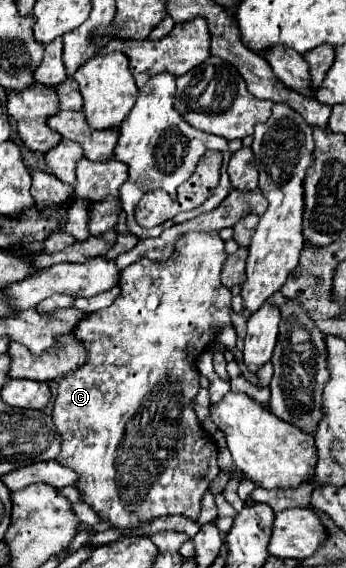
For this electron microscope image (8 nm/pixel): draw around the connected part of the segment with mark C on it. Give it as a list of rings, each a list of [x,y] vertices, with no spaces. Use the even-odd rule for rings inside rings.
[[[189,232],[189,234],[185,234],[183,238],[177,240],[175,254],[169,260],[153,262],[153,260],[147,260],[147,258],[141,258],[141,260],[133,262],[131,266],[127,266],[121,272],[121,278],[119,278],[121,296],[109,308],[93,312],[85,320],[81,320],[79,326],[75,328],[75,332],[73,332],[79,338],[79,342],[85,344],[87,362],[79,370],[65,374],[59,380],[59,386],[57,386],[51,418],[53,418],[53,422],[59,430],[59,436],[63,438],[63,446],[61,446],[61,452],[55,460],[61,466],[67,466],[67,468],[71,468],[79,474],[79,482],[75,484],[75,488],[79,490],[81,500],[87,506],[91,506],[91,510],[95,510],[101,520],[107,520],[107,522],[111,522],[113,528],[121,530],[123,532],[121,538],[135,540],[135,538],[145,536],[145,534],[135,532],[133,524],[151,522],[151,520],[161,518],[161,516],[179,514],[179,516],[185,516],[189,520],[197,520],[199,514],[201,514],[201,500],[203,500],[205,492],[209,490],[211,480],[219,474],[217,446],[211,444],[211,436],[197,424],[197,418],[195,418],[195,412],[193,412],[193,398],[199,392],[199,372],[195,370],[195,362],[197,362],[199,354],[215,340],[215,336],[217,336],[215,326],[231,324],[231,314],[233,314],[233,310],[231,310],[231,292],[219,280],[221,266],[227,258],[227,254],[223,250],[223,244],[225,242],[219,238],[217,232]]]

